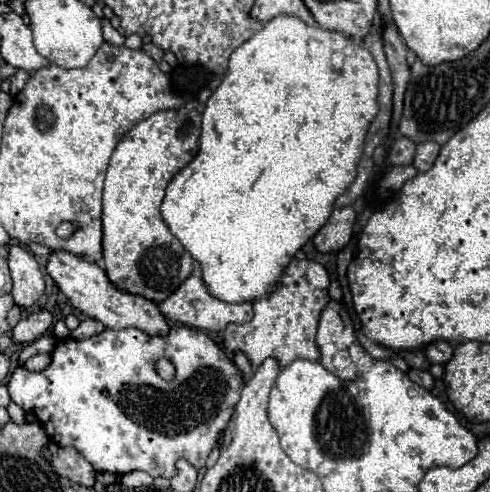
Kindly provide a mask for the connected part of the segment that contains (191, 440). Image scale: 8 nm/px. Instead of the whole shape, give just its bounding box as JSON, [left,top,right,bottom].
[8,326,242,476]

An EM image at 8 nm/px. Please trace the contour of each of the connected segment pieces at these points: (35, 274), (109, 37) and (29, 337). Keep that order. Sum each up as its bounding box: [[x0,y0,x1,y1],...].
[[8,244,44,306],[102,18,124,46],[14,310,52,344]]

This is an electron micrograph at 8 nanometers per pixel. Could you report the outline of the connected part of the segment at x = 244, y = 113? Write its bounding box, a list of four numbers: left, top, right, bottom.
[160,14,380,302]

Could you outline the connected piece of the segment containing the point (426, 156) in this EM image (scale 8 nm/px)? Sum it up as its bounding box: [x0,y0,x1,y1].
[414,142,440,172]

